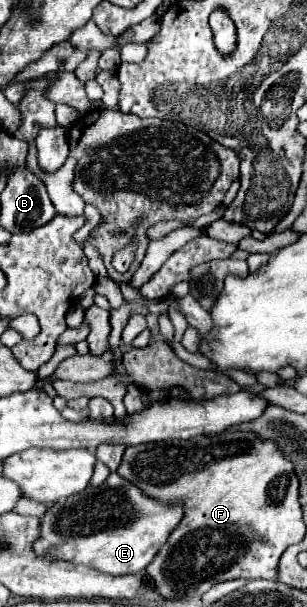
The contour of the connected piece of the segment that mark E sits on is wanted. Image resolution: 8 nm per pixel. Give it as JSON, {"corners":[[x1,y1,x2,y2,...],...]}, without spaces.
{"corners":[[110,473,100,487,88,487,48,507,40,521,40,535,34,541,34,551,46,559,86,565,114,577,138,575,146,569,150,559,154,559,158,547,166,543,178,519,182,519,178,507,154,503,154,499,142,495,130,481,122,479,118,473]]}

